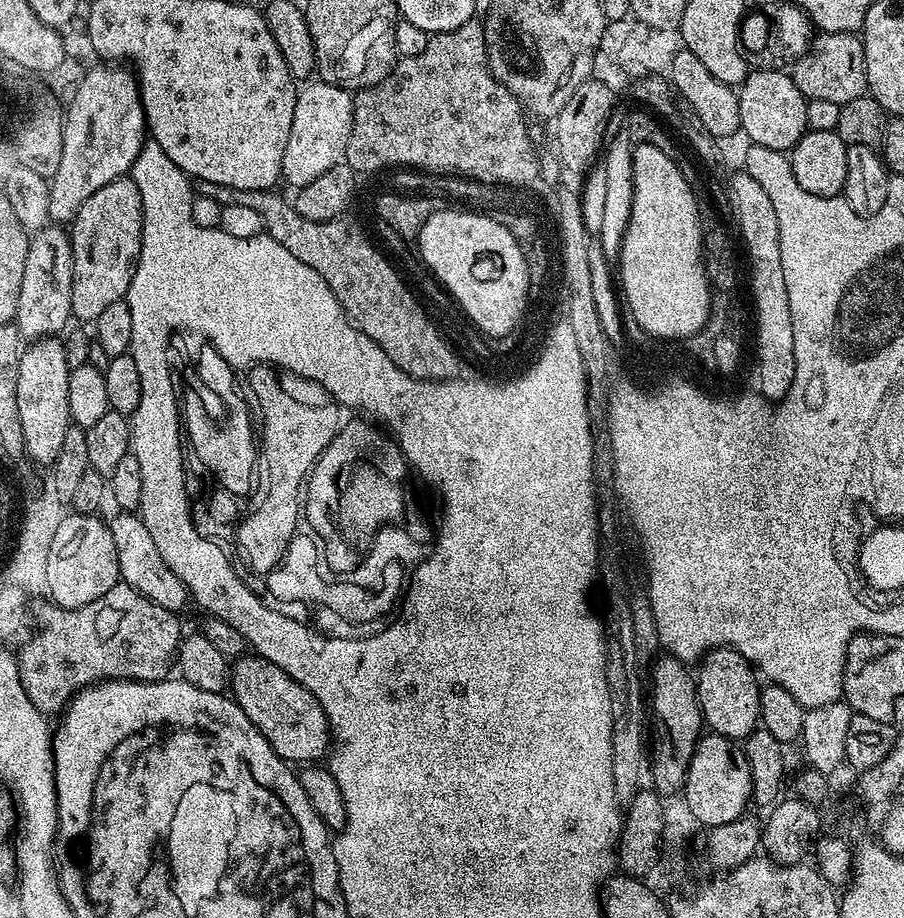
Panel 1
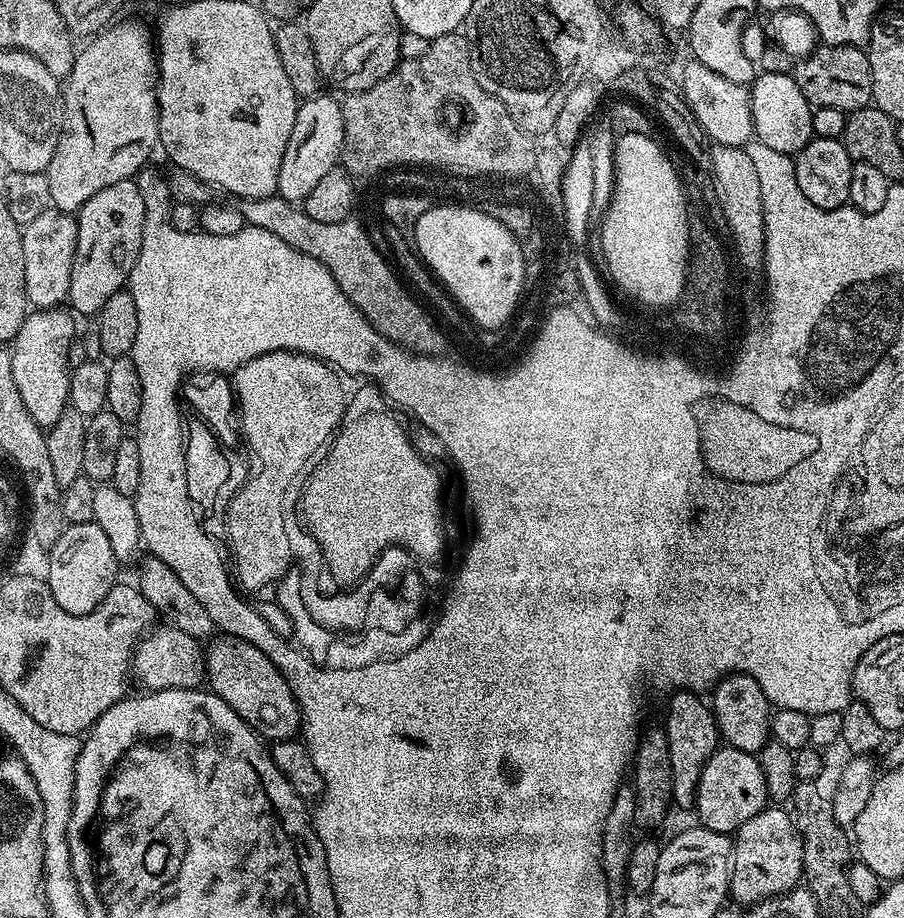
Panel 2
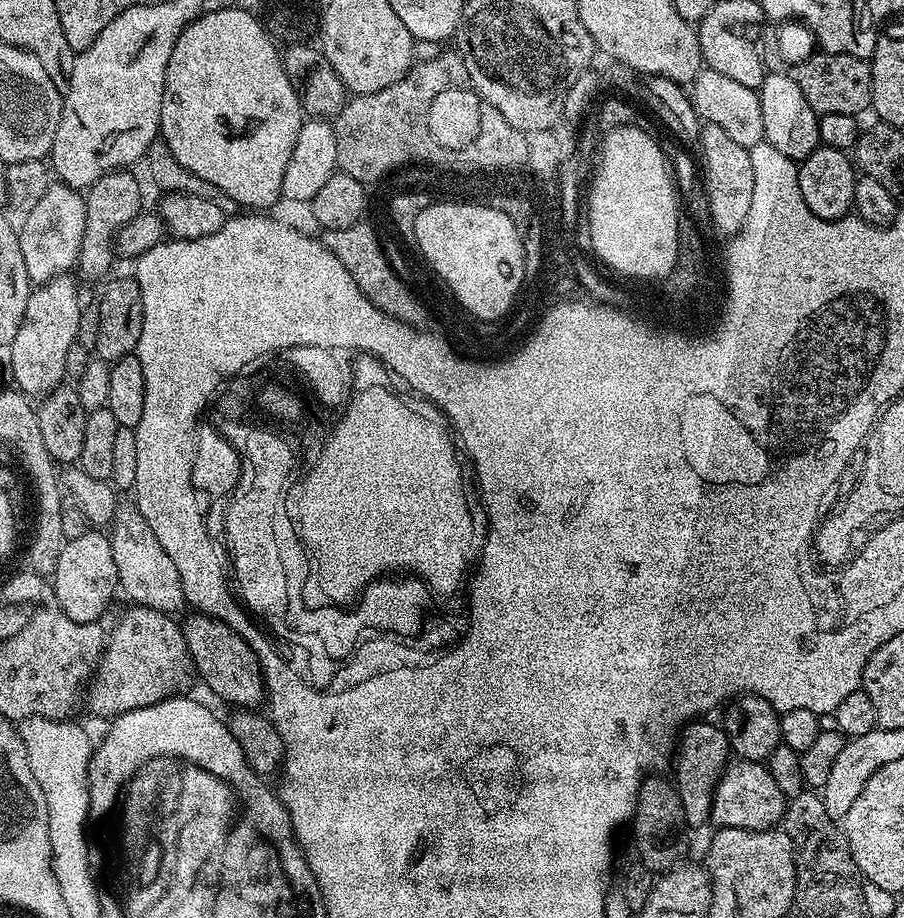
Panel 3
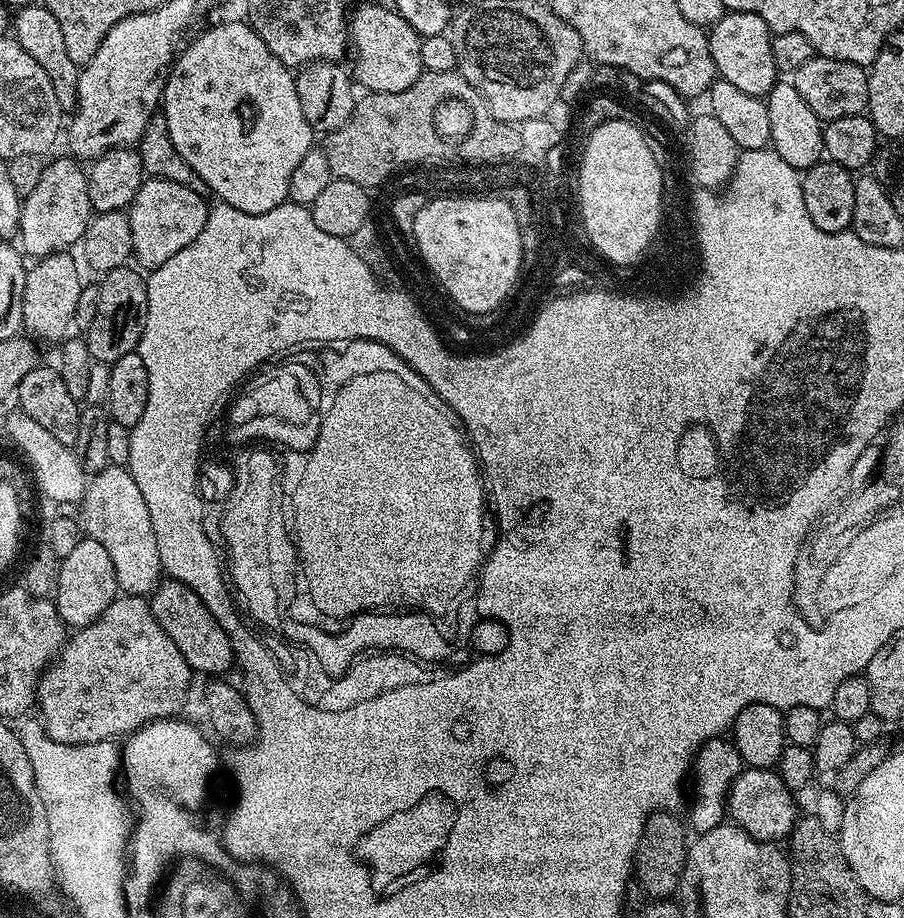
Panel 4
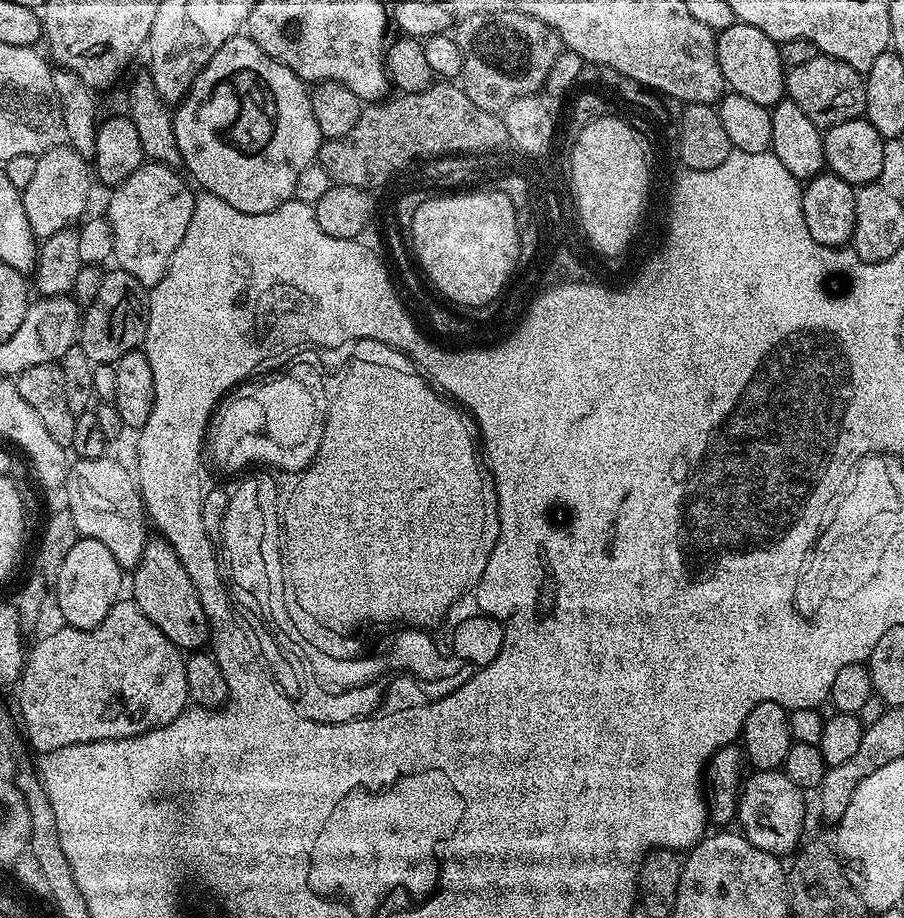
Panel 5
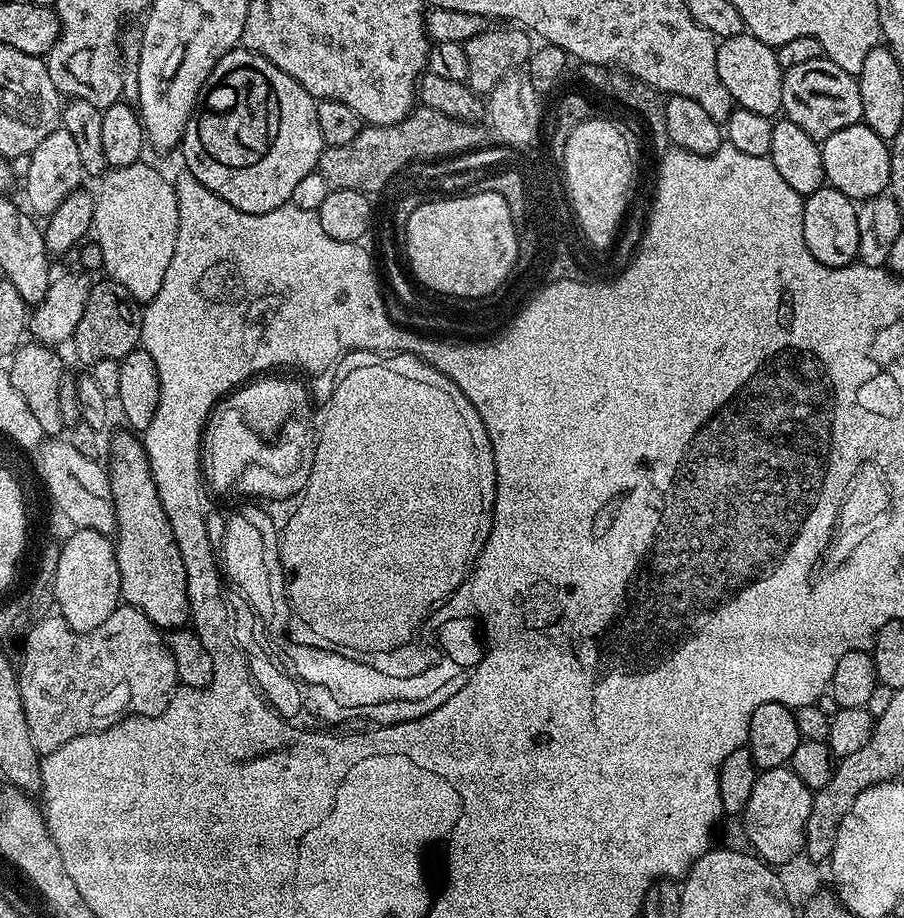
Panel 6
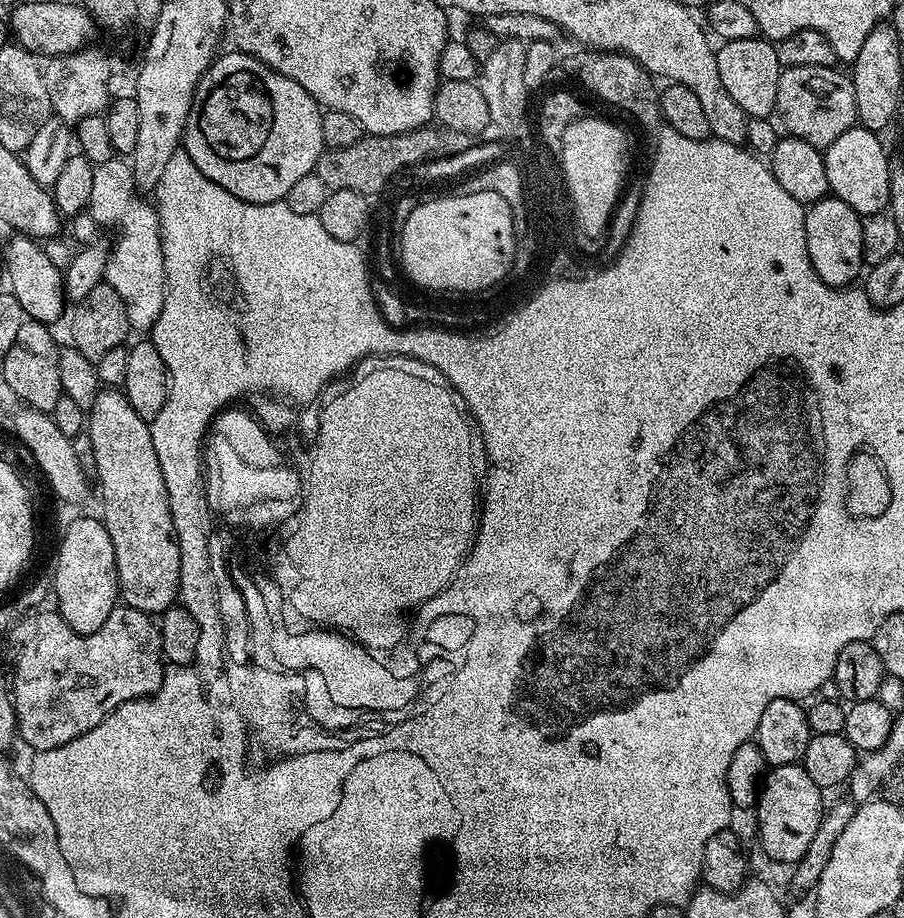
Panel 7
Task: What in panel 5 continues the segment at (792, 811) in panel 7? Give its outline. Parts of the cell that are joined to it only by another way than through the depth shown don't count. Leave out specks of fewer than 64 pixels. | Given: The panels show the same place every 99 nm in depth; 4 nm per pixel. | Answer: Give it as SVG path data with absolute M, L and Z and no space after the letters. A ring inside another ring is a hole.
M783 770L753 771L740 789L738 824L741 824L739 827L743 836L751 844L758 846L758 850L784 851L792 847L797 832L806 826L804 796L801 788L790 782L790 778Z

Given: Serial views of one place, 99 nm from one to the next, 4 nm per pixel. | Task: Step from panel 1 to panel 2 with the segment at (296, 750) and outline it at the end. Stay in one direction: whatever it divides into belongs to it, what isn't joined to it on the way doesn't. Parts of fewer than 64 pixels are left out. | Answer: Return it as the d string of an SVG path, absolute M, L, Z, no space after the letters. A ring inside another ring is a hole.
M217 635L204 653L204 671L211 692L222 698L265 741L291 740L301 731L300 707L286 678L282 678L278 666L258 646L237 636Z

